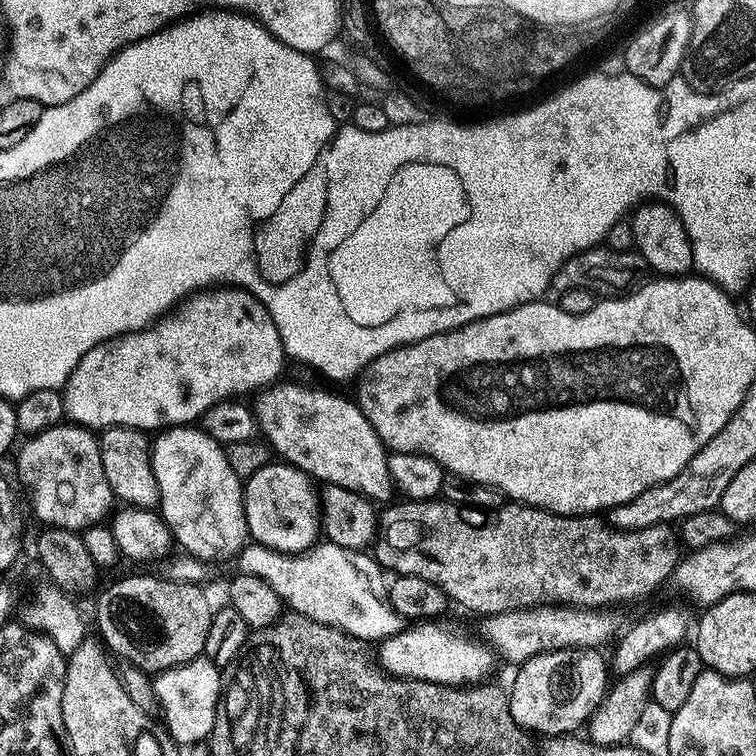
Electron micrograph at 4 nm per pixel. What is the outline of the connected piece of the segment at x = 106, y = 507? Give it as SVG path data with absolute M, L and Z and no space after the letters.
M61 422L55 428L29 436L19 445L16 456L16 472L26 487L32 488L32 506L36 516L48 528L65 528L83 533L86 528L103 524L113 511L114 497L110 482L106 482L106 470L102 470L102 450L95 431L79 427L71 422Z

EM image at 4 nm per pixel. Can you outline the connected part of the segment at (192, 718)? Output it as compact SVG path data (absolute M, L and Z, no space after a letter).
M201 654L190 662L179 664L177 668L167 668L165 672L159 673L152 685L156 691L159 711L164 711L164 720L168 723L167 735L177 744L189 746L207 741L211 737L222 691L222 672L214 662Z

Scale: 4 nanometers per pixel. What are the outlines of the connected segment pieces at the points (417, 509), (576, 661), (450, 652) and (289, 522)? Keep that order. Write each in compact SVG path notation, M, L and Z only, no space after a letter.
M433 498L430 500L410 500L405 499L404 504L392 502L387 505L388 508L379 513L378 531L374 541L374 559L378 561L381 568L396 576L413 576L414 578L426 578L426 582L434 582L448 595L449 601L453 605L461 604L468 612L477 612L477 617L493 616L510 610L519 608L538 608L541 604L559 604L561 606L571 606L574 608L604 608L612 606L622 600L636 600L639 596L646 596L654 591L659 584L666 580L673 579L676 566L682 559L682 541L678 535L677 529L672 524L659 524L658 526L646 526L642 530L626 532L621 528L613 527L607 519L601 518L596 514L586 516L559 516L553 512L547 512L541 508L535 508L529 504L519 502L504 502L500 507L489 511L488 516L481 524L475 524L472 520L467 520L463 516L461 505L449 504L443 498Z
M563 648L519 665L508 692L510 714L518 727L528 734L540 732L541 737L572 734L585 727L610 687L610 664L602 653L594 648Z
M416 622L405 627L403 632L379 641L379 667L387 675L398 676L402 680L425 680L445 686L476 686L487 681L494 661L494 653L487 643L466 640L436 624L439 623Z
M270 462L243 481L244 513L249 537L276 552L306 552L322 532L322 505L317 485L300 468L283 462Z

